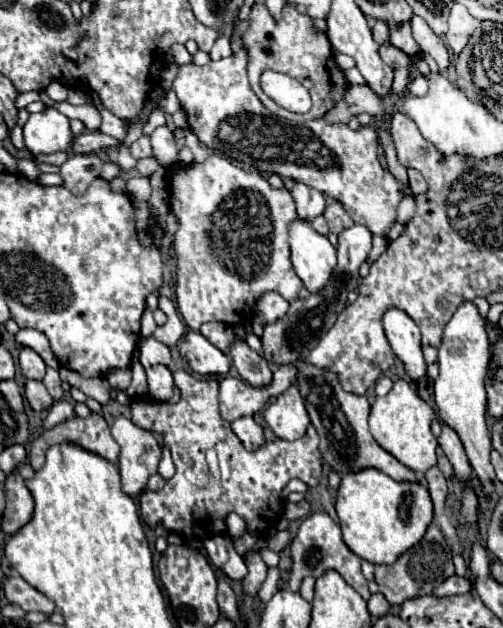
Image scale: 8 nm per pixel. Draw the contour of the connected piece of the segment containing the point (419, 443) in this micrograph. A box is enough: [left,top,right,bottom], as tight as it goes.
[369,381,437,473]

